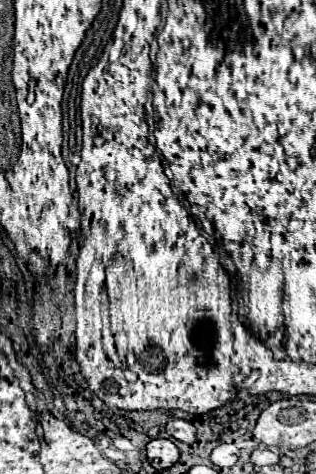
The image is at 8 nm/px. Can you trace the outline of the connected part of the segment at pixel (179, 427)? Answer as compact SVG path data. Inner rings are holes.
M170 419L166 425L166 433L182 443L192 443L196 437L196 427L184 419Z

